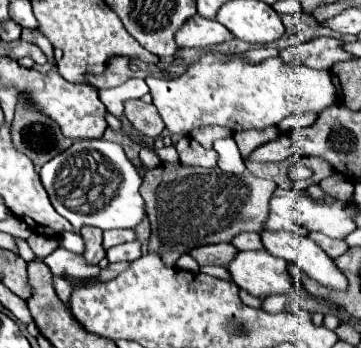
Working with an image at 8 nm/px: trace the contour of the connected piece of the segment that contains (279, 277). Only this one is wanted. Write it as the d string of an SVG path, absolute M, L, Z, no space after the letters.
M238 251L228 263L232 281L256 297L270 297L284 293L288 295L294 281L288 275L288 263L268 255L268 251Z

